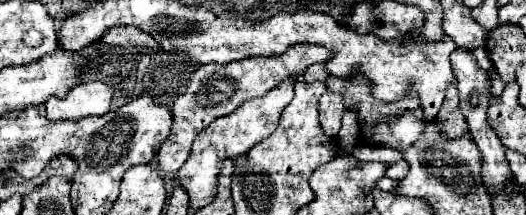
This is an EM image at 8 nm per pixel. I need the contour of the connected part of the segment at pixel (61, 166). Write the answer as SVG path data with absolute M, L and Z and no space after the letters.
M57 157L57 159L53 159L53 163L49 163L49 165L45 167L43 175L33 181L33 189L35 189L45 177L53 177L53 175L55 175L55 177L71 179L73 173L75 173L75 169L77 169L77 163L73 163L73 159L69 159L69 157Z

